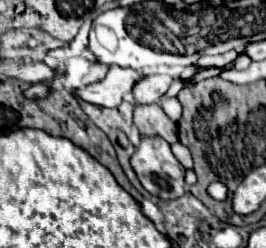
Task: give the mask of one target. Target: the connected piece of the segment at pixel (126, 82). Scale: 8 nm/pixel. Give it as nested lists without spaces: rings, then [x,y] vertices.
[[[113,65],[109,67],[105,79],[91,83],[87,87],[79,87],[75,89],[75,93],[79,99],[87,103],[101,105],[101,107],[117,107],[123,101],[123,95],[133,89],[139,77],[143,75],[137,73],[135,69],[119,69],[117,65]]]

